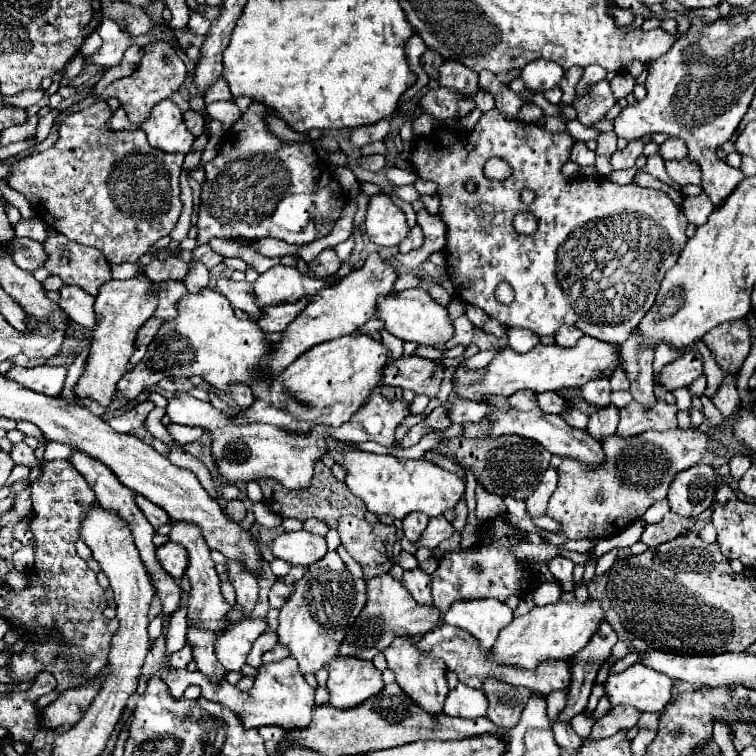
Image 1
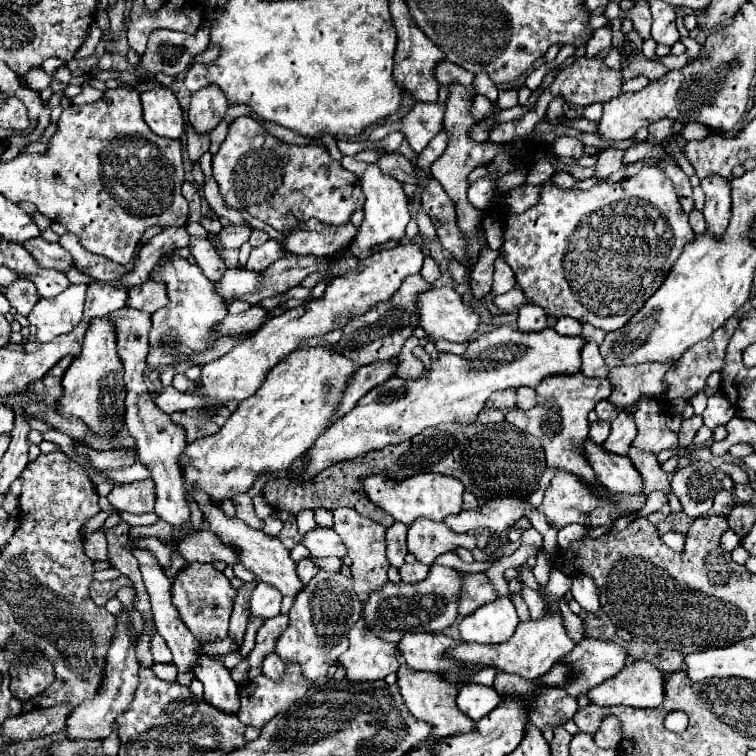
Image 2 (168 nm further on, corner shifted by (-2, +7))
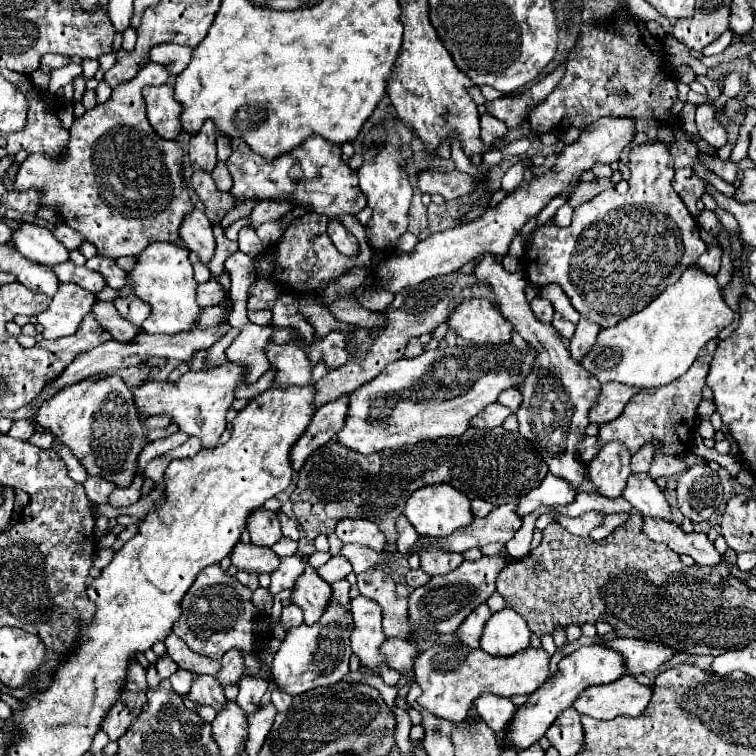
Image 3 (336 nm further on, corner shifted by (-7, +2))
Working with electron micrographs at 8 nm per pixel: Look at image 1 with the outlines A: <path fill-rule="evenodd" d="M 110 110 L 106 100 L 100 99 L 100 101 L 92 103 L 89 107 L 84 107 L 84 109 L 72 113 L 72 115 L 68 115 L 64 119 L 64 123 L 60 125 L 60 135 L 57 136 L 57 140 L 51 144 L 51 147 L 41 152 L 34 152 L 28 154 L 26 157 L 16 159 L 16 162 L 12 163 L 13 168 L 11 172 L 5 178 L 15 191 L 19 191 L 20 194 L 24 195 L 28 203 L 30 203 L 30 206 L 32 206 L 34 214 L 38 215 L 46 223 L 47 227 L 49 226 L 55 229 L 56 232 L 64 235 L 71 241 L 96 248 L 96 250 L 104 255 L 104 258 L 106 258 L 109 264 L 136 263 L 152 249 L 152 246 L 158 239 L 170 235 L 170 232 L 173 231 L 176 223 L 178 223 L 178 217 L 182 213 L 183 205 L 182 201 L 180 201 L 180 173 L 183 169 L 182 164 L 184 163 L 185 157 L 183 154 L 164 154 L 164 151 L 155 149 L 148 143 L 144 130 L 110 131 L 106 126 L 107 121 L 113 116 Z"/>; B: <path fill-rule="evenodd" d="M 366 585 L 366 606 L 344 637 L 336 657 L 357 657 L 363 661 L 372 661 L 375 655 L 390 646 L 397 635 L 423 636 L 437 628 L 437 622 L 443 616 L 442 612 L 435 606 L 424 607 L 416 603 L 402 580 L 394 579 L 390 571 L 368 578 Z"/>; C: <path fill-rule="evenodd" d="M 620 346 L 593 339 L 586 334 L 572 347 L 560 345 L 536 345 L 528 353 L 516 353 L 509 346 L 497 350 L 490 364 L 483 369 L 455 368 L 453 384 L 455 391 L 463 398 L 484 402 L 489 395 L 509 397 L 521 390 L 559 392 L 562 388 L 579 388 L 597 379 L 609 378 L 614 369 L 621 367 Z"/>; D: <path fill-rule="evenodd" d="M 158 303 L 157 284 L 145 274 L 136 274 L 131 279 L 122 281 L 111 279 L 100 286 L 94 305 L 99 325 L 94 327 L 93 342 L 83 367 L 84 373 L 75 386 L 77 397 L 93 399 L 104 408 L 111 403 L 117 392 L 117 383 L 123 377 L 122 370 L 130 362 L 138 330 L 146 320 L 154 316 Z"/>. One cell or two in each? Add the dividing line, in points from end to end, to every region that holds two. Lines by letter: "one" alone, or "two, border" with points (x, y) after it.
A: one
B: one
C: one
D: one

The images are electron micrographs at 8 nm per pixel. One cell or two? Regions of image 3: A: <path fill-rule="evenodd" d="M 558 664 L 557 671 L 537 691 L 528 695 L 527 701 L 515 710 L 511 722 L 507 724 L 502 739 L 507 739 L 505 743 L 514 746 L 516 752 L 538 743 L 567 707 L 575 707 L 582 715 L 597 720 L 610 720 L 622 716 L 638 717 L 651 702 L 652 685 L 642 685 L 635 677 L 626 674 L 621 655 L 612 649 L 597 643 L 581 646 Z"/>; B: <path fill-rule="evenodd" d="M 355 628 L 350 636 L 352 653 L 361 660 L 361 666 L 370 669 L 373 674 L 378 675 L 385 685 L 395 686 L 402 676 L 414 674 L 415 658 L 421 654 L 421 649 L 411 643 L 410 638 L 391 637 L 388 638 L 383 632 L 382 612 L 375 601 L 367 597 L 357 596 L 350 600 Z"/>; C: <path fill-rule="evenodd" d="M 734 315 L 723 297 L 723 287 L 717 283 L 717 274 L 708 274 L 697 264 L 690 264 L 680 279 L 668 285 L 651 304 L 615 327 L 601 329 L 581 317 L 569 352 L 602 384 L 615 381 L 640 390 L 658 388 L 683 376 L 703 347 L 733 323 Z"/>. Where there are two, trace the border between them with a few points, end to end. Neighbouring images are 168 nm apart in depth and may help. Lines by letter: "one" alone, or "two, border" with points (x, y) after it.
A: two, border (625, 674), (610, 682), (588, 686), (578, 695), (572, 706)
B: two, border (387, 637), (382, 642), (379, 650), (383, 654), (384, 661), (401, 676)
C: two, border (601, 329), (596, 335), (594, 345), (579, 361)

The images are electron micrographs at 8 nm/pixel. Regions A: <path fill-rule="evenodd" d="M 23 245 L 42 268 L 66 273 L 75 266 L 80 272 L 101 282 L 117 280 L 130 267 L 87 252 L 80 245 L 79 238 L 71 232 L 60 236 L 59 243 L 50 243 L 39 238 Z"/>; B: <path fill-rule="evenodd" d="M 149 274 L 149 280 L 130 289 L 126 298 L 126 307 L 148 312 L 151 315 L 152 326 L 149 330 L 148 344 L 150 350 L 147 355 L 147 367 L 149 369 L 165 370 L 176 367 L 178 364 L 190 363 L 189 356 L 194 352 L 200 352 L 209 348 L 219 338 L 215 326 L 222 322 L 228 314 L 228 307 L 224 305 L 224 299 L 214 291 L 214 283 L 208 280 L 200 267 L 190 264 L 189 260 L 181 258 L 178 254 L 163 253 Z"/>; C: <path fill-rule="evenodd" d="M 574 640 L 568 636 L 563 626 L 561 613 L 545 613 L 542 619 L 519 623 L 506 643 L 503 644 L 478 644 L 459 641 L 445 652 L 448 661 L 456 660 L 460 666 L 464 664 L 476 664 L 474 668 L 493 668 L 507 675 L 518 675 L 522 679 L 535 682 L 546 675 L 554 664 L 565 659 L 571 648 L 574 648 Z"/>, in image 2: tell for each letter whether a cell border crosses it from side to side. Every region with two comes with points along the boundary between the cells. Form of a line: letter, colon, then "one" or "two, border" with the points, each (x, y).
A: two, border (58, 243), (71, 255), (75, 265)
B: two, border (149, 280), (161, 282), (165, 286), (166, 295), (166, 303), (150, 314)
C: one

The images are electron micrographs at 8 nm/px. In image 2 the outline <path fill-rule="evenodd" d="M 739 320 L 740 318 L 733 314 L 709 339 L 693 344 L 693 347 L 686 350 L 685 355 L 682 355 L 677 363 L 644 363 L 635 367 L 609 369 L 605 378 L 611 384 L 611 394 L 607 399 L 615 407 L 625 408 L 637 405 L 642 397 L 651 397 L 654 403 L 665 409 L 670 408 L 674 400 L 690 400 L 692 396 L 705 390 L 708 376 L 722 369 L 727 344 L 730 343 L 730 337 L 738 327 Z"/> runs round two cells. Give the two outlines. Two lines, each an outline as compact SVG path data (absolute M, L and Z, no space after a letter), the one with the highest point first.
M733 314L709 339L693 344L693 347L686 350L685 355L681 356L681 360L677 360L677 363L674 363L674 366L663 377L663 393L651 396L651 400L659 404L659 407L668 409L674 400L688 401L692 396L698 394L698 392L704 391L707 387L706 378L713 372L718 372L718 370L722 369L727 344L730 343L730 337L736 327L738 327L739 320L740 318L736 314Z
M644 363L609 369L605 378L611 384L611 394L607 399L615 407L625 408L637 405L642 397L663 393L663 377L672 366L674 363Z

